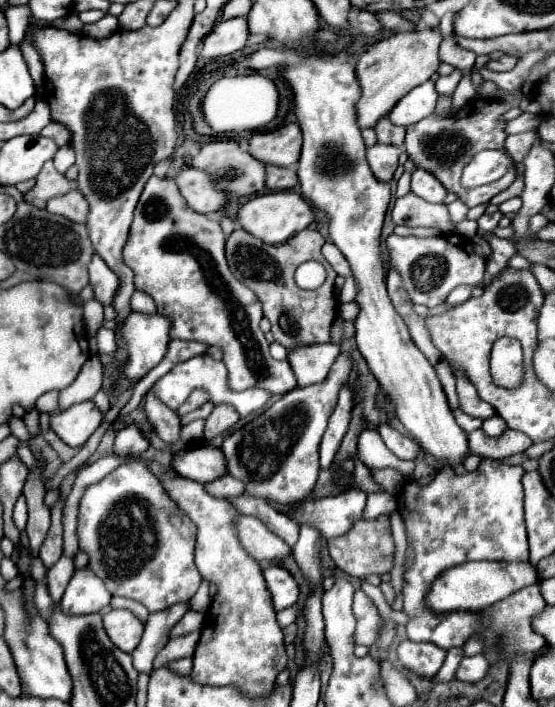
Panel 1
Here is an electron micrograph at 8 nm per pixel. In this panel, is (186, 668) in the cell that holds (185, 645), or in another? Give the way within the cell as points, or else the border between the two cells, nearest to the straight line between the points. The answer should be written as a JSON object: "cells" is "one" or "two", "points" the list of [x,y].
{"cells":"two","points":[[167,666],[168,664],[170,664],[170,662],[175,662],[179,659],[183,659],[186,657],[192,657]]}

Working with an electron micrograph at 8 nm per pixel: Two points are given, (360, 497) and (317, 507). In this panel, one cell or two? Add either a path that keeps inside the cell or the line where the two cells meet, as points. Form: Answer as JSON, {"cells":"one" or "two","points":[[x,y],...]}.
{"cells":"one","points":[[352,503]]}

